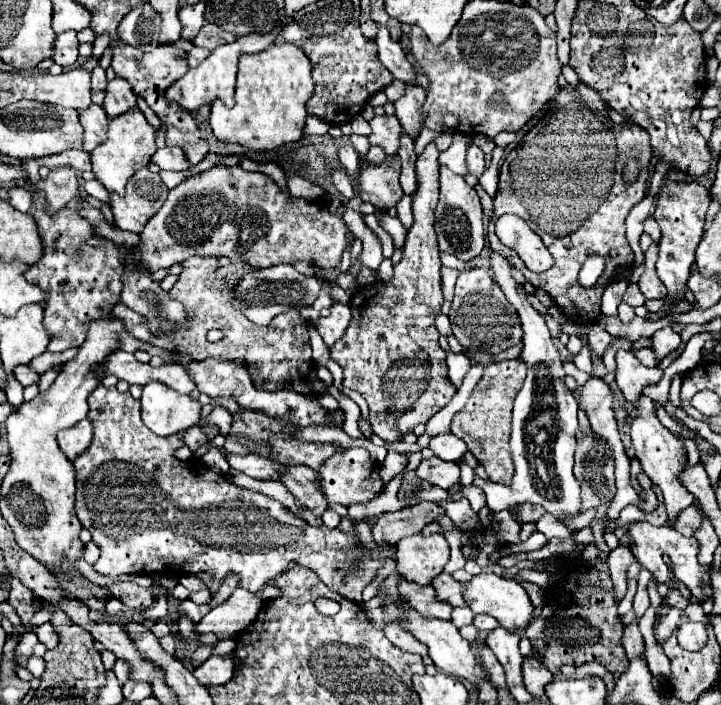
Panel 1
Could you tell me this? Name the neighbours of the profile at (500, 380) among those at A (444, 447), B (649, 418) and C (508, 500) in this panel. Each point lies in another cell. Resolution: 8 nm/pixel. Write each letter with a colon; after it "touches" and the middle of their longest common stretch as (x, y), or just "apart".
A: touches (460, 438)
B: apart
C: touches (511, 430)

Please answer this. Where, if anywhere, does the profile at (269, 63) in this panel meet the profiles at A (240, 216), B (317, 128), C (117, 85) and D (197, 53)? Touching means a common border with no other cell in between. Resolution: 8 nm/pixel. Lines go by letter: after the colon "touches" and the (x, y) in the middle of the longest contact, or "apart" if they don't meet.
A: apart
B: touches (305, 123)
C: apart
D: apart

